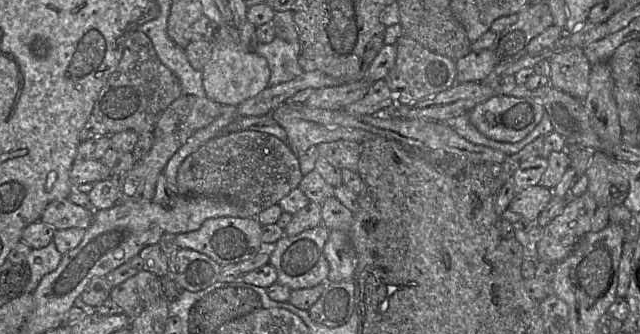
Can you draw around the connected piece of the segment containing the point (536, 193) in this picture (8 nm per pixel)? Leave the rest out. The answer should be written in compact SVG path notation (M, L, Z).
M541 185L529 186L515 193L509 209L521 215L527 223L535 223L554 196L554 191Z

